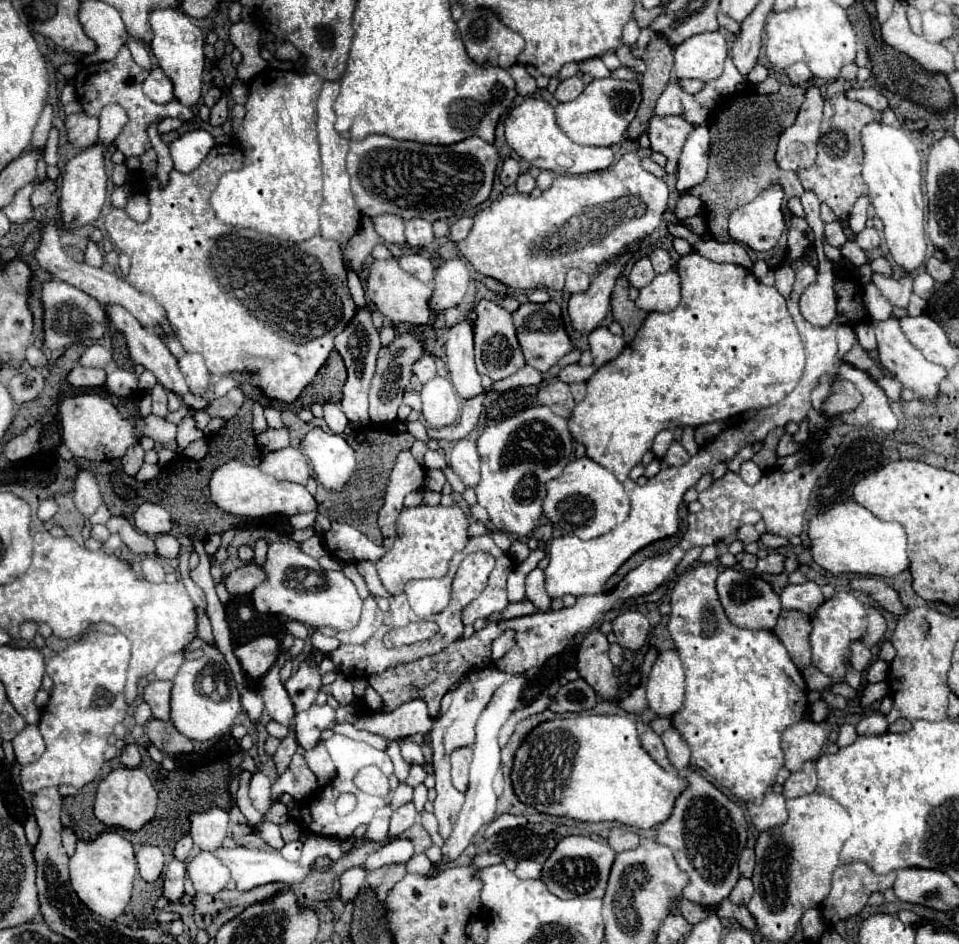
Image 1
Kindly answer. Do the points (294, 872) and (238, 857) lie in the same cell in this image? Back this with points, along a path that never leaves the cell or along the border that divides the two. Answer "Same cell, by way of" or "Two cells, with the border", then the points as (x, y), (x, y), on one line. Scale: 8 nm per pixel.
Same cell, by way of (254, 868)

